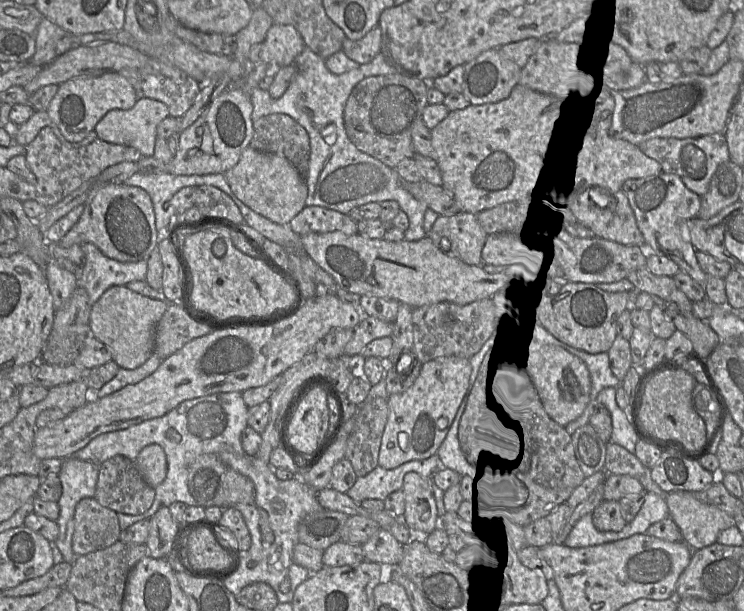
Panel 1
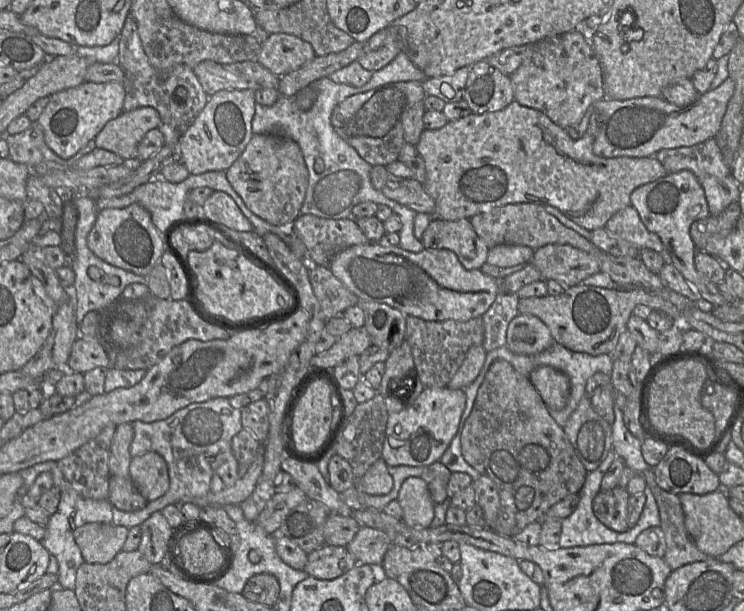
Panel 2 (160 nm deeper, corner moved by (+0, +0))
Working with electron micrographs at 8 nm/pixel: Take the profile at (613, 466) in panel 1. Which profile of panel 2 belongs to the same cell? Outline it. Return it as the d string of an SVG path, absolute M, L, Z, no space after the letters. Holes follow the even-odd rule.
M648 469L641 475L656 499L660 527L666 540L666 551L663 559L667 565L675 570L688 563L705 561L710 558L697 548L689 536L679 496L663 490L656 483L653 469Z

